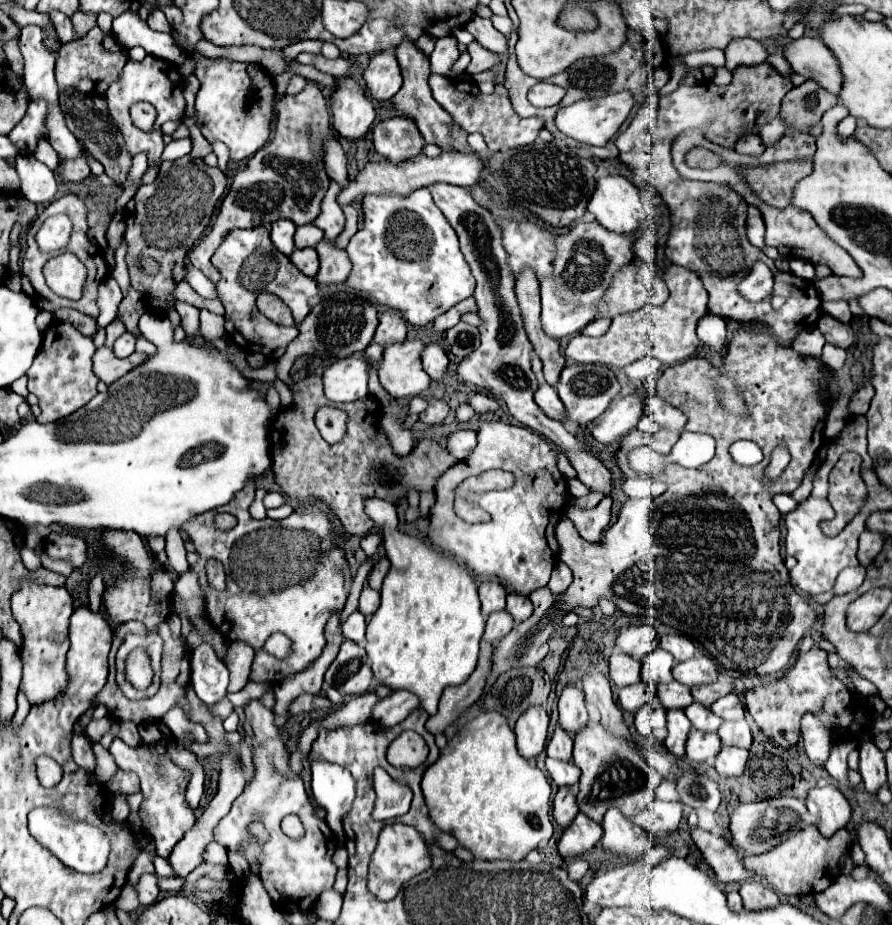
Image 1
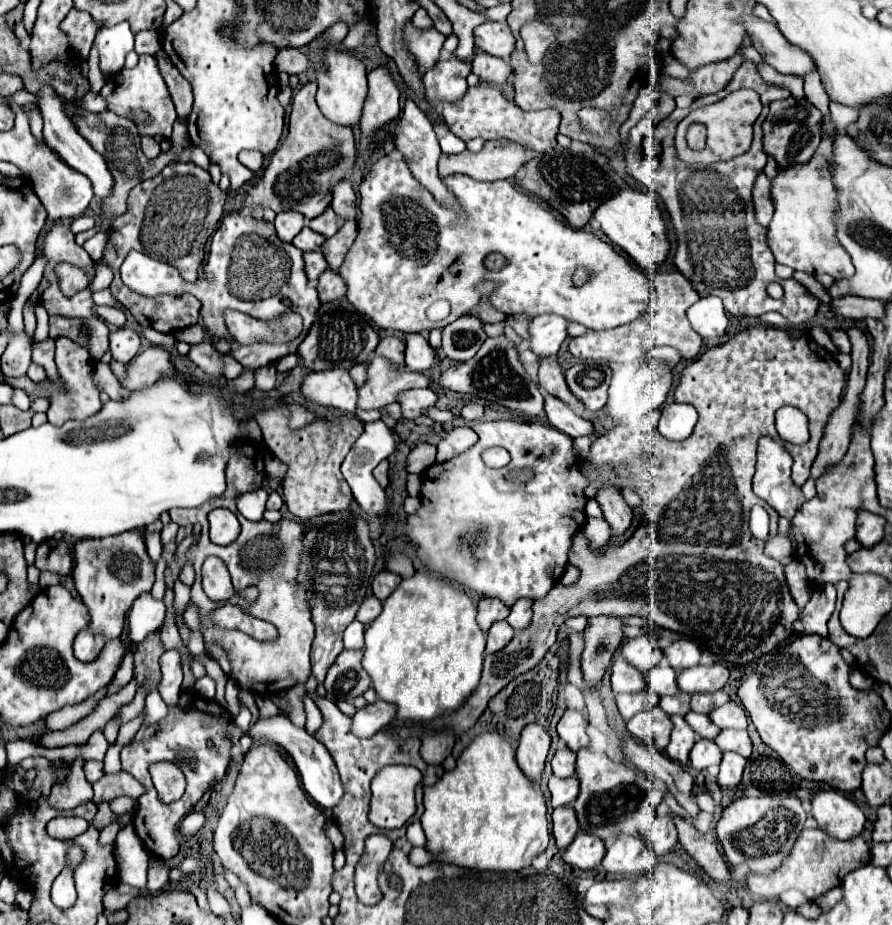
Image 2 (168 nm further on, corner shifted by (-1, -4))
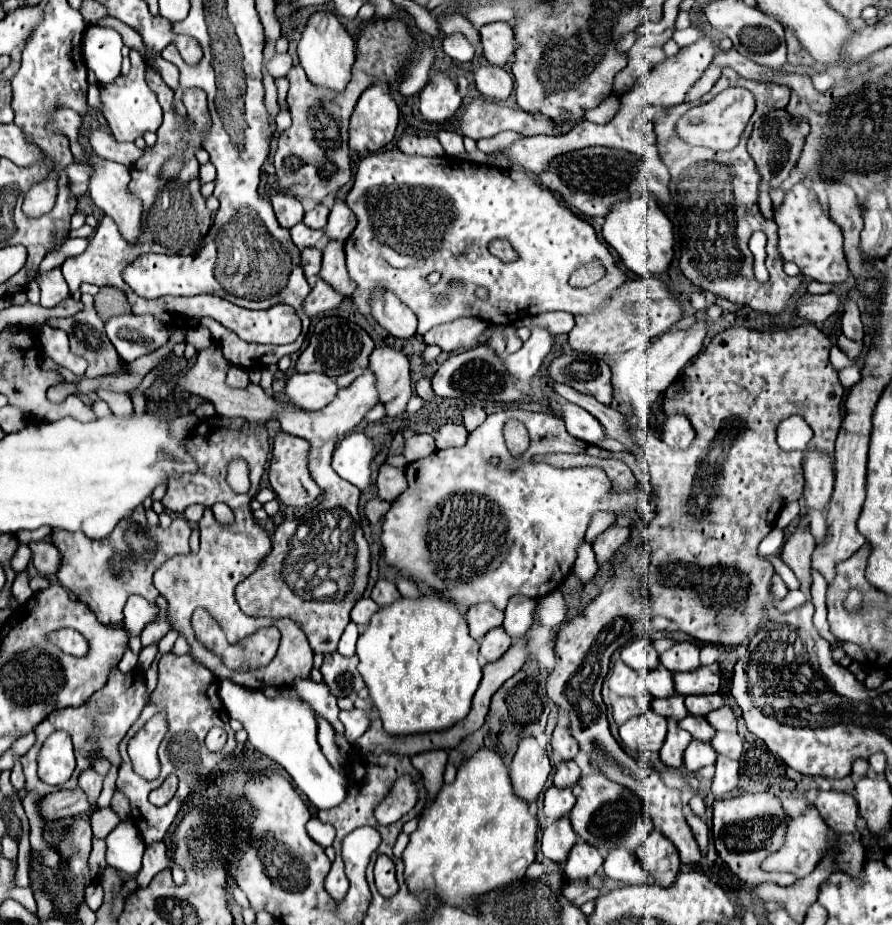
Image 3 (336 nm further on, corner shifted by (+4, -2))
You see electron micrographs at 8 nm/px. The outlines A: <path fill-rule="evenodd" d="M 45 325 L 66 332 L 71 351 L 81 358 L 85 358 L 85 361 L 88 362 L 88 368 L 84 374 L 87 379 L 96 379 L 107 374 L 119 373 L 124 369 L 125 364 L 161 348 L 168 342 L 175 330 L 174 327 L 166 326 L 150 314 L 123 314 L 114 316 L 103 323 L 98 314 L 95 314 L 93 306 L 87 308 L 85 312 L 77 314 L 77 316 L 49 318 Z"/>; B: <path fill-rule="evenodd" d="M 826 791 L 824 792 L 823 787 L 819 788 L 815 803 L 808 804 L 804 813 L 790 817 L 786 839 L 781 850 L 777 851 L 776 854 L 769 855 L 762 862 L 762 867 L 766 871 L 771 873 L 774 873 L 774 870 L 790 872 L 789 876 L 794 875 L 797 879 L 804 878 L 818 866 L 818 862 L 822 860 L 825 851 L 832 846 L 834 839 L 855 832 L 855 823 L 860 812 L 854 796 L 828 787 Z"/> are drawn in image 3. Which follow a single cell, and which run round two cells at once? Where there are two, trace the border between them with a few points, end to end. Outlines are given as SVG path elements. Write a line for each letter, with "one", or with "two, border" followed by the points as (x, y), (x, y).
A: two, border (104, 323), (106, 335), (114, 347), (118, 358), (124, 364)
B: two, border (813, 804), (822, 820), (836, 833), (841, 835)

